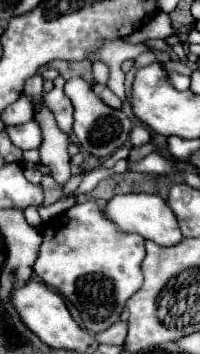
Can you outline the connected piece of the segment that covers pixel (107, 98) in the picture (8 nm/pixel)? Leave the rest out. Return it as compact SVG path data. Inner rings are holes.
M95 83L95 85L93 85L93 93L95 93L105 105L111 105L113 109L121 109L121 101L119 101L119 97L117 97L107 85L99 85L99 83Z

